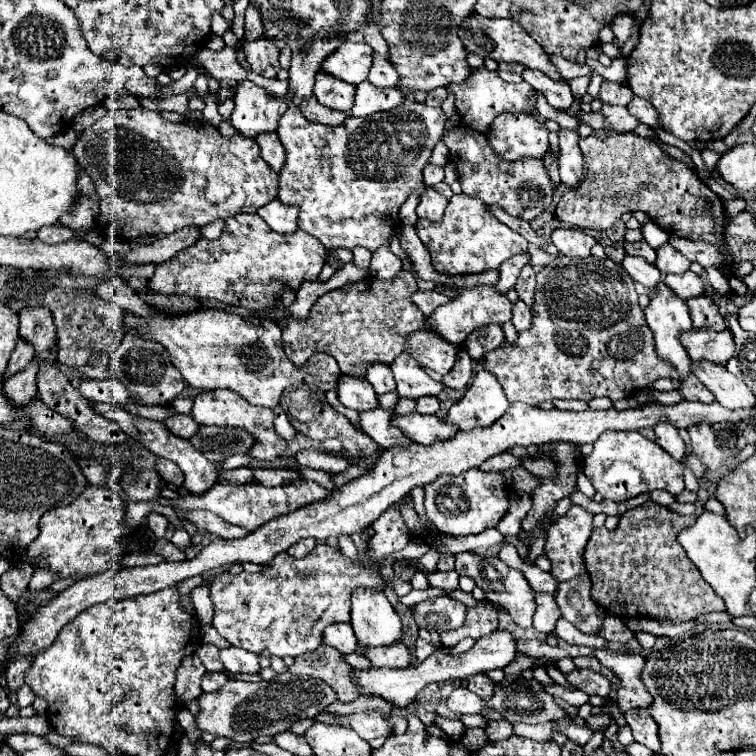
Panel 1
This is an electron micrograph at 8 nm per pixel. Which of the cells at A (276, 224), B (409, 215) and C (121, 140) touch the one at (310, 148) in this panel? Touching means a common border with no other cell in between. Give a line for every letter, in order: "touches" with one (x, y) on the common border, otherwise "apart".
A: touches (296, 206)
B: touches (403, 204)
C: touches (278, 184)

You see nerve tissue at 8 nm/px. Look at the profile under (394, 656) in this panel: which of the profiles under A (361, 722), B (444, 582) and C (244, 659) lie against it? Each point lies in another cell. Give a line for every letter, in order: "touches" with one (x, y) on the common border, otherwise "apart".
A: apart
B: apart
C: apart

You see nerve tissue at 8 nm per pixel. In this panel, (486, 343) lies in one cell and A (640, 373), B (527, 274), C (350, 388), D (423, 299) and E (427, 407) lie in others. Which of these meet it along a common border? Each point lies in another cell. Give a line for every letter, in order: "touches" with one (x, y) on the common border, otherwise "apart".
A: touches (493, 349)
B: apart
C: apart
D: apart
E: apart

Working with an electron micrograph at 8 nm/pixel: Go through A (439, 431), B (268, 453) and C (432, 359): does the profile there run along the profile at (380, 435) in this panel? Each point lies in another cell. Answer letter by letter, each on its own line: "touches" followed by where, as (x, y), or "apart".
A: touches (399, 428)
B: apart
C: apart

